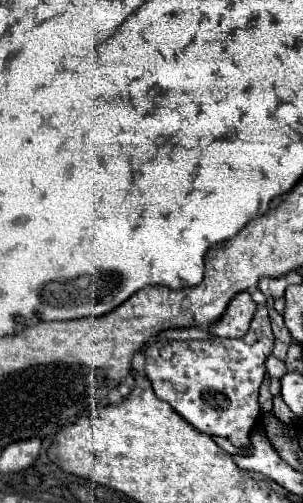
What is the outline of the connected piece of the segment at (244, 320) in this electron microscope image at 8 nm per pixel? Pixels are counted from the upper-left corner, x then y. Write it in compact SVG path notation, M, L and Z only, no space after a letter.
M248 292L236 294L230 300L226 314L218 322L210 324L208 330L212 336L220 336L220 338L242 338L250 328L254 312L256 312L256 304L250 298L250 294Z

